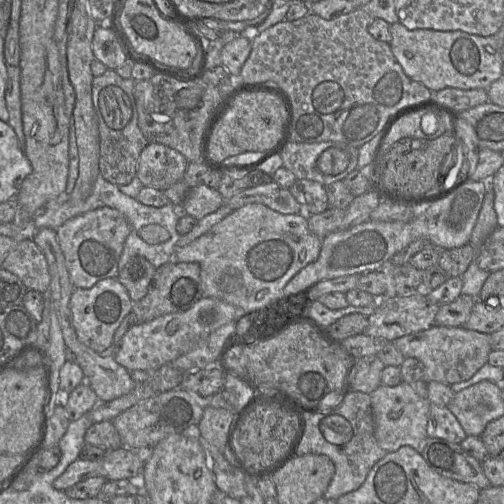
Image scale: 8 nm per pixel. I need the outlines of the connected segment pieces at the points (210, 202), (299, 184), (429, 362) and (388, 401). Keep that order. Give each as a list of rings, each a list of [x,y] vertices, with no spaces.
[[[201,183],[189,190],[182,205],[187,215],[200,220],[217,211],[224,203],[225,200],[217,189],[210,188]]]
[[[296,179],[289,190],[307,215],[319,214],[329,208],[326,187],[318,182]]]
[[[433,325],[427,330],[402,336],[392,341],[405,358],[416,358],[424,366],[423,380],[447,385],[471,378],[487,361],[492,351],[490,334],[461,327]]]
[[[403,381],[392,387],[380,384],[369,395],[377,444],[387,452],[397,451],[402,446],[410,446],[421,454],[428,438],[427,424],[431,406],[428,398],[419,396],[412,384]]]

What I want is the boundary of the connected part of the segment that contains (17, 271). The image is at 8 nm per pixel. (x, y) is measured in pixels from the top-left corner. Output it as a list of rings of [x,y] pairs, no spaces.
[[[33,239],[18,241],[1,262],[1,267],[18,276],[29,290],[48,292],[51,283],[48,262]]]

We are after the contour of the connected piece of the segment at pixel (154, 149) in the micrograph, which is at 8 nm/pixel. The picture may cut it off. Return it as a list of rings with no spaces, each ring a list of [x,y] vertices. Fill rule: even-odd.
[[[148,143],[140,154],[136,177],[145,187],[165,191],[184,179],[188,163],[177,150],[159,143]]]

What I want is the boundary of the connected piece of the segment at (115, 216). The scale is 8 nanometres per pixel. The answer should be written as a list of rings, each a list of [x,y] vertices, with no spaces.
[[[110,207],[88,211],[61,225],[57,237],[74,287],[89,289],[100,280],[117,278],[118,262],[130,232],[124,215]]]

